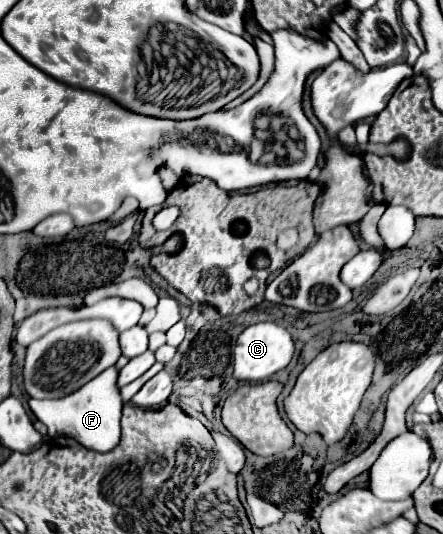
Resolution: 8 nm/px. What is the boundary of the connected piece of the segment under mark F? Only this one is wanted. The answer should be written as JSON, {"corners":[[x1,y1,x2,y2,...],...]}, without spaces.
{"corners":[[155,362,143,376,139,376,131,384,123,386,121,392,119,392,117,370,115,370,115,366,111,366,105,372,101,372,97,378,93,378,89,384,85,384,85,388,81,388,81,390,69,394,69,396,63,396,61,400,37,400,37,398,29,398,29,408,37,416,37,420,47,426,47,434,51,438,55,438,55,436,69,436,69,438,77,440,81,446,85,446,87,450,109,452,109,450,113,450,119,444,119,436,121,436,119,418,121,418,123,400,129,402,133,398,133,394,151,376,155,376,161,368,163,368,163,364]]}

